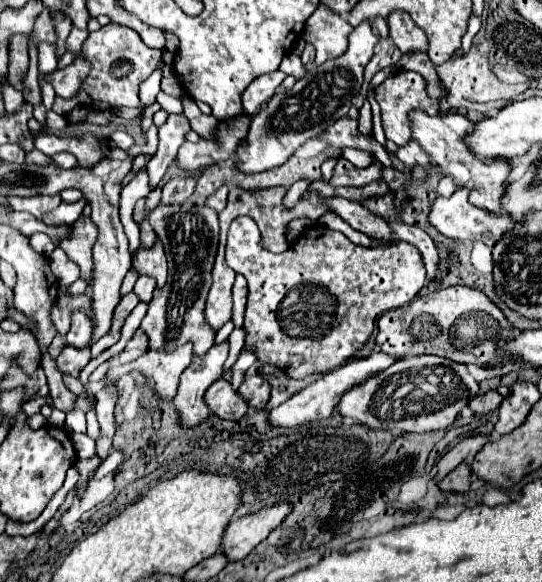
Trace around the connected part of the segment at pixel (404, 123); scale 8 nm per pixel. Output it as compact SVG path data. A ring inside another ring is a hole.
M400 70L398 74L384 80L376 88L376 100L378 100L380 110L382 110L382 124L384 124L385 136L398 146L407 144L411 139L412 122L410 122L410 114L414 110L422 110L422 112L426 112L430 116L438 114L438 100L428 98L424 78L418 72L410 72L410 70Z

